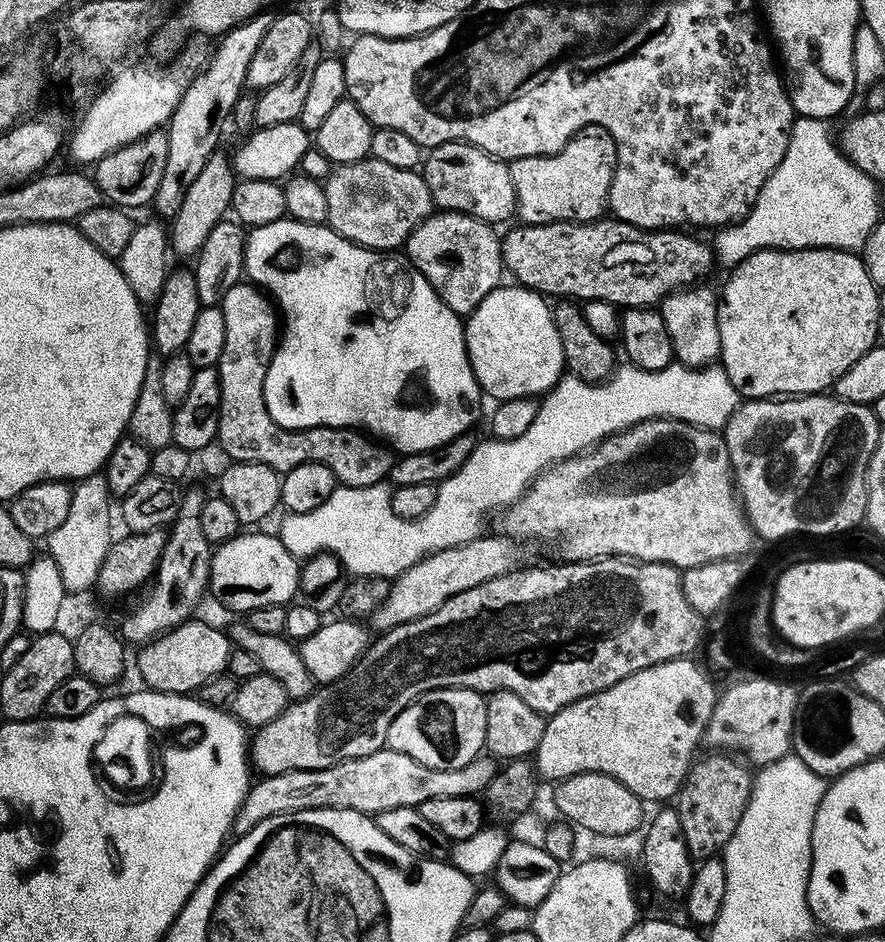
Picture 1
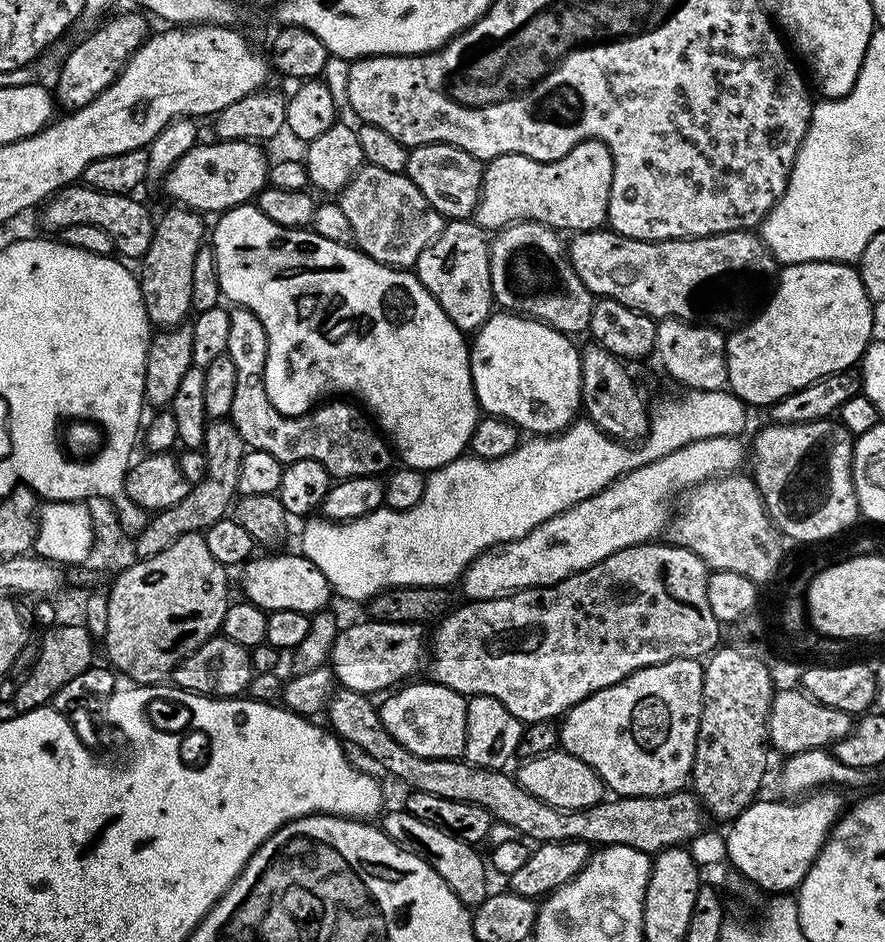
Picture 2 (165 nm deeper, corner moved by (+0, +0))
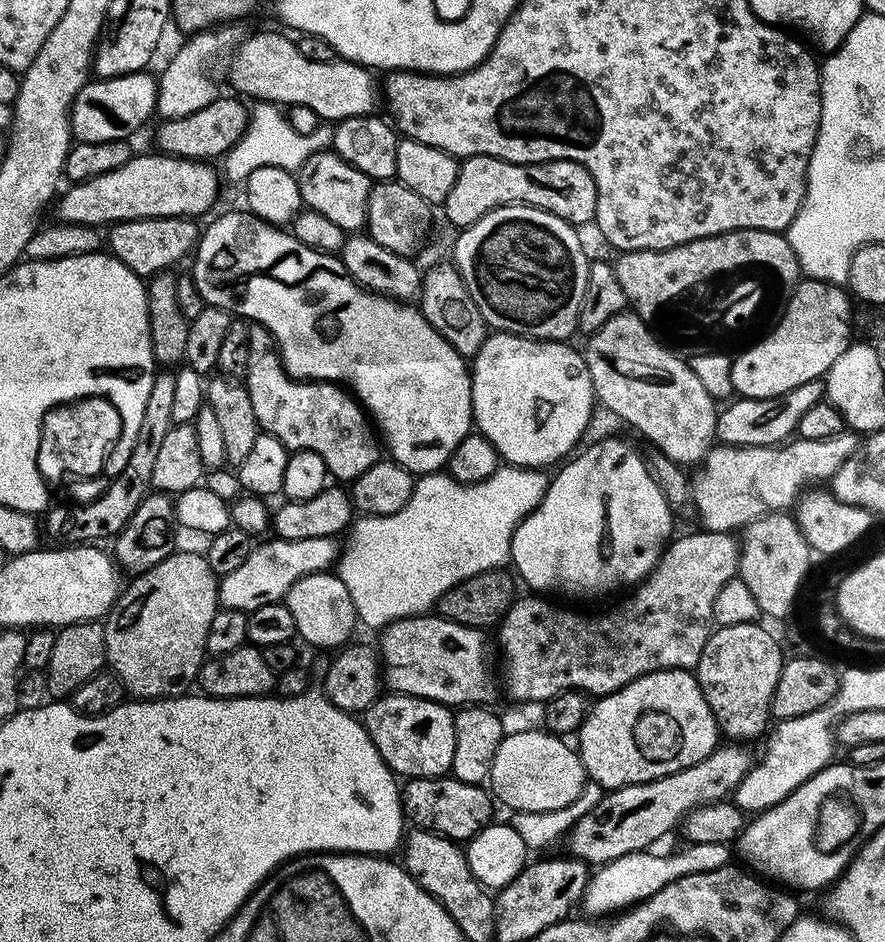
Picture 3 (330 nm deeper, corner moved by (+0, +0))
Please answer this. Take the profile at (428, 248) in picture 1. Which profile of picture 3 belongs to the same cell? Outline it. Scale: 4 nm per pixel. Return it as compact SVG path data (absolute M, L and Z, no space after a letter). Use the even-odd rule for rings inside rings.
M447 263L436 264L429 272L423 273L418 307L426 322L430 322L430 326L434 326L434 330L438 330L438 334L446 338L446 342L450 342L450 346L454 346L460 356L474 358L478 350L482 350L484 341L490 335L490 329L474 298L470 298L470 290L466 290L466 282L462 282L455 263Z

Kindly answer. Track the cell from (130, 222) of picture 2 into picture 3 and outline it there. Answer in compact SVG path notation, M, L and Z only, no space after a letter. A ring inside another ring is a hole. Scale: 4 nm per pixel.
M155 216L154 218L142 218L141 220L127 220L111 225L106 232L106 248L117 260L121 260L135 276L151 278L160 272L175 269L175 264L185 256L193 255L202 231L201 225L191 216Z

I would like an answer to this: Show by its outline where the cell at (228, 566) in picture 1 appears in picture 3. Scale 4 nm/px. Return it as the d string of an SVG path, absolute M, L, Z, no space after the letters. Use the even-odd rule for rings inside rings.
M331 571L315 572L306 574L306 578L298 578L298 582L290 586L286 603L290 614L294 614L297 637L320 648L316 650L336 650L347 645L353 639L352 631L358 628L354 602L350 602L350 590L346 590L339 575Z

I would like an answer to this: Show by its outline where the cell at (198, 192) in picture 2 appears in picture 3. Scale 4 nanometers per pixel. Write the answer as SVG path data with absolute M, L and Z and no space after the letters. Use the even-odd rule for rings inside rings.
M133 155L126 166L110 170L110 174L98 174L89 180L71 185L72 189L55 201L54 209L66 224L91 224L111 226L127 220L141 220L155 216L191 216L200 218L216 204L220 192L219 171L203 160L187 160L177 156Z

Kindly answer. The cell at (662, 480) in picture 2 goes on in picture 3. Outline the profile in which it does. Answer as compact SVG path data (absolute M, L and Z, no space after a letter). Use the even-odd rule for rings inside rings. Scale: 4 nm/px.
M851 430L825 440L796 438L770 448L736 448L732 444L713 446L699 465L700 473L694 476L695 515L700 515L704 523L701 525L707 531L735 533L768 512L791 509L805 489L819 485L816 484L819 480L831 481L842 462L856 453L857 447L857 433Z

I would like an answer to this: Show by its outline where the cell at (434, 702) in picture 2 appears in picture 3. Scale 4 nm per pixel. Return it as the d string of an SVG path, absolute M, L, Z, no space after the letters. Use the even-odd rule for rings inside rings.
M382 694L362 714L362 723L386 766L400 778L447 776L454 762L454 712L449 705L417 696Z

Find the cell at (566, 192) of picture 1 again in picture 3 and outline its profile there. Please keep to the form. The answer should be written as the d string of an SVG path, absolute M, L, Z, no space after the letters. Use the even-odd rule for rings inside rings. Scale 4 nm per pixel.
M470 156L461 163L458 178L454 178L454 186L451 187L450 194L446 194L442 211L456 230L463 230L474 222L478 222L478 218L511 204L546 210L573 226L591 225L595 221L596 213L600 211L600 195L598 186L594 186L594 178L590 178L590 170L586 170L586 166L578 162L547 160L537 164L519 164L518 162L506 162L502 158L493 156Z

